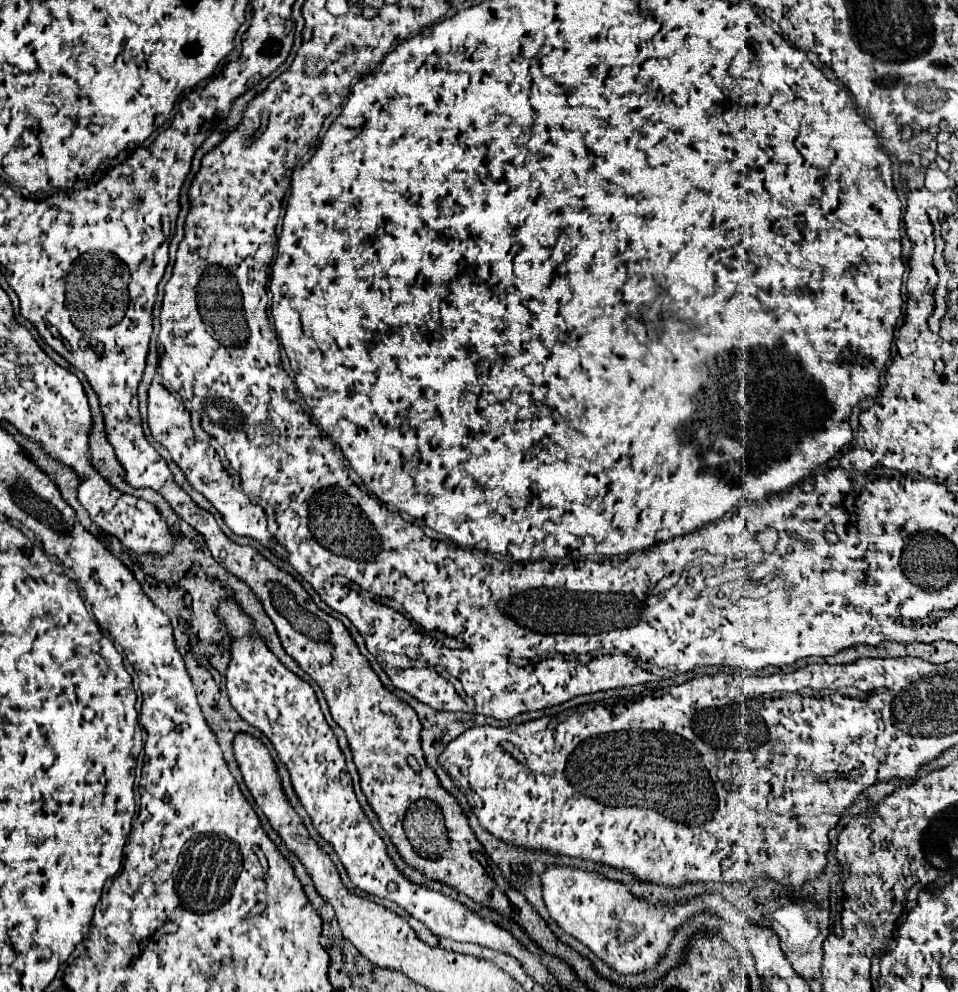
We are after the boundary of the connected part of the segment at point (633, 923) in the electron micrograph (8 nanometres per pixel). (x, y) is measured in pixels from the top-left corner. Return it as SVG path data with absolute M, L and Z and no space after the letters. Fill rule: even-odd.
M558 866L544 872L542 896L550 916L566 934L580 940L600 960L604 960L608 968L624 976L654 970L666 956L676 928L688 922L688 918L692 918L694 914L710 912L718 918L726 916L726 900L722 900L718 894L700 896L674 908L650 906L642 900L632 898L622 884L600 878L600 874L588 874L582 870Z

